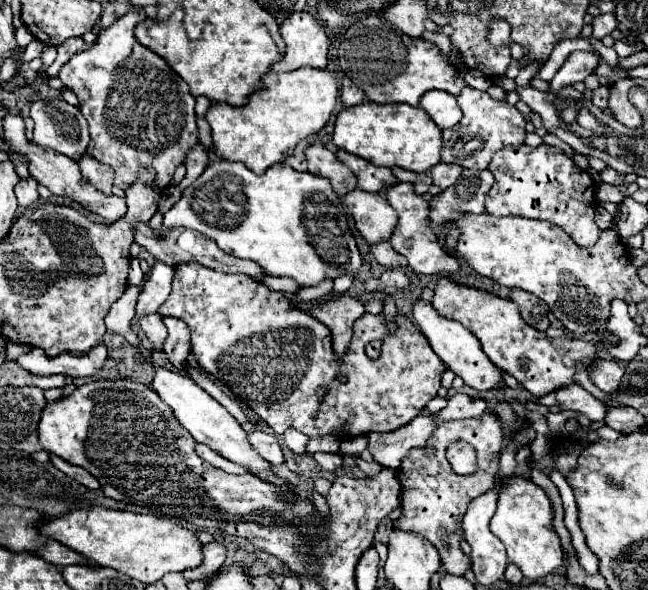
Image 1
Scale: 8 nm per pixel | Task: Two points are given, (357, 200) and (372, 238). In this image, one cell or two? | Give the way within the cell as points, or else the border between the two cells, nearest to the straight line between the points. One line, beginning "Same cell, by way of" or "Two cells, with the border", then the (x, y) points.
Same cell, by way of (375, 218)

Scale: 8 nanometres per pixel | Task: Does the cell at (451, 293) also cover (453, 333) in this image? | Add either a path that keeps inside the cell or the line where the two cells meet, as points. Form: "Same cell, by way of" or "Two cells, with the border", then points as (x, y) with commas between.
Two cells, with the border (431, 303), (431, 306), (441, 316), (456, 320), (459, 324), (465, 326), (467, 330), (470, 330), (477, 337), (483, 352), (487, 355)

